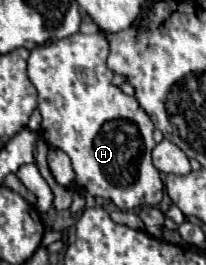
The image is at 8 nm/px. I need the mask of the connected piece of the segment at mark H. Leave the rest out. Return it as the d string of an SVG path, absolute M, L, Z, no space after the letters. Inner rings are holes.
M74 33L30 51L28 77L38 91L42 139L70 157L76 173L72 189L112 199L124 211L158 205L162 201L162 181L150 159L156 145L152 139L154 125L136 99L112 85L106 55L108 41L98 33Z

